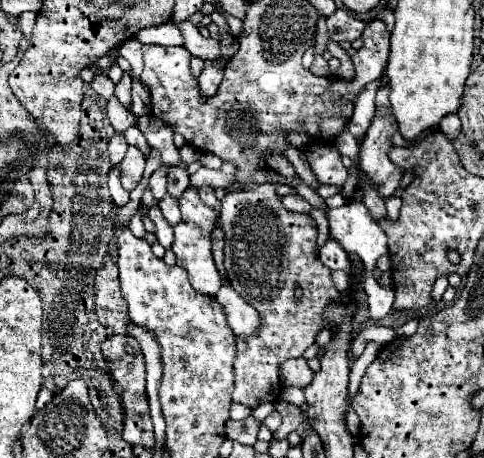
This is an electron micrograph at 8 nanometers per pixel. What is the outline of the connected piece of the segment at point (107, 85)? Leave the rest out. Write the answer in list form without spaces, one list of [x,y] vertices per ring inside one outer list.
[[[97,63],[89,65],[89,69],[95,71],[95,77],[93,77],[93,81],[91,81],[93,89],[95,89],[103,99],[109,99],[109,97],[113,95],[113,91],[115,91],[115,83],[113,83],[107,75],[103,75],[103,73],[97,69]]]

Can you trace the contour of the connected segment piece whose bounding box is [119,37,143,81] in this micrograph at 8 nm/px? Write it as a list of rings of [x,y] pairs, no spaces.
[[[133,37],[133,39],[129,39],[129,41],[123,41],[121,43],[121,47],[119,47],[121,51],[121,55],[131,63],[131,67],[133,67],[133,71],[131,71],[131,77],[133,77],[133,81],[137,81],[139,79],[139,75],[141,75],[141,69],[143,69],[143,55],[141,55],[141,43]]]

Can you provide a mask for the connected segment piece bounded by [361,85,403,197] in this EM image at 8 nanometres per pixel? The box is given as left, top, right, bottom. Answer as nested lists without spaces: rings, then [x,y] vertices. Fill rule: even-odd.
[[[381,85],[379,91],[377,91],[377,99],[375,99],[375,105],[377,105],[377,111],[375,111],[375,117],[373,117],[373,123],[365,135],[365,139],[361,141],[361,169],[365,171],[365,175],[377,183],[379,187],[379,193],[383,197],[389,197],[397,191],[401,179],[403,179],[403,169],[397,167],[391,159],[389,159],[389,151],[393,149],[393,143],[391,143],[391,137],[397,133],[397,123],[395,123],[395,117],[391,113],[391,103],[389,103],[389,87],[387,85]]]

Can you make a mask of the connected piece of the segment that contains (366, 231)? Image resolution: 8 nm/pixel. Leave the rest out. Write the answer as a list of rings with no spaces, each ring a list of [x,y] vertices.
[[[359,201],[329,209],[329,233],[345,251],[357,253],[365,261],[369,273],[375,269],[375,261],[387,255],[385,231],[371,219],[369,209]]]

